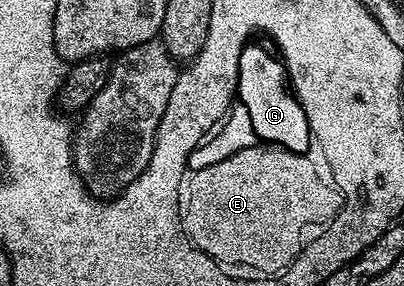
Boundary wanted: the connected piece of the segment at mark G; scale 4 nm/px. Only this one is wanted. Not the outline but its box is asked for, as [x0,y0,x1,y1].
[236,43,312,154]

